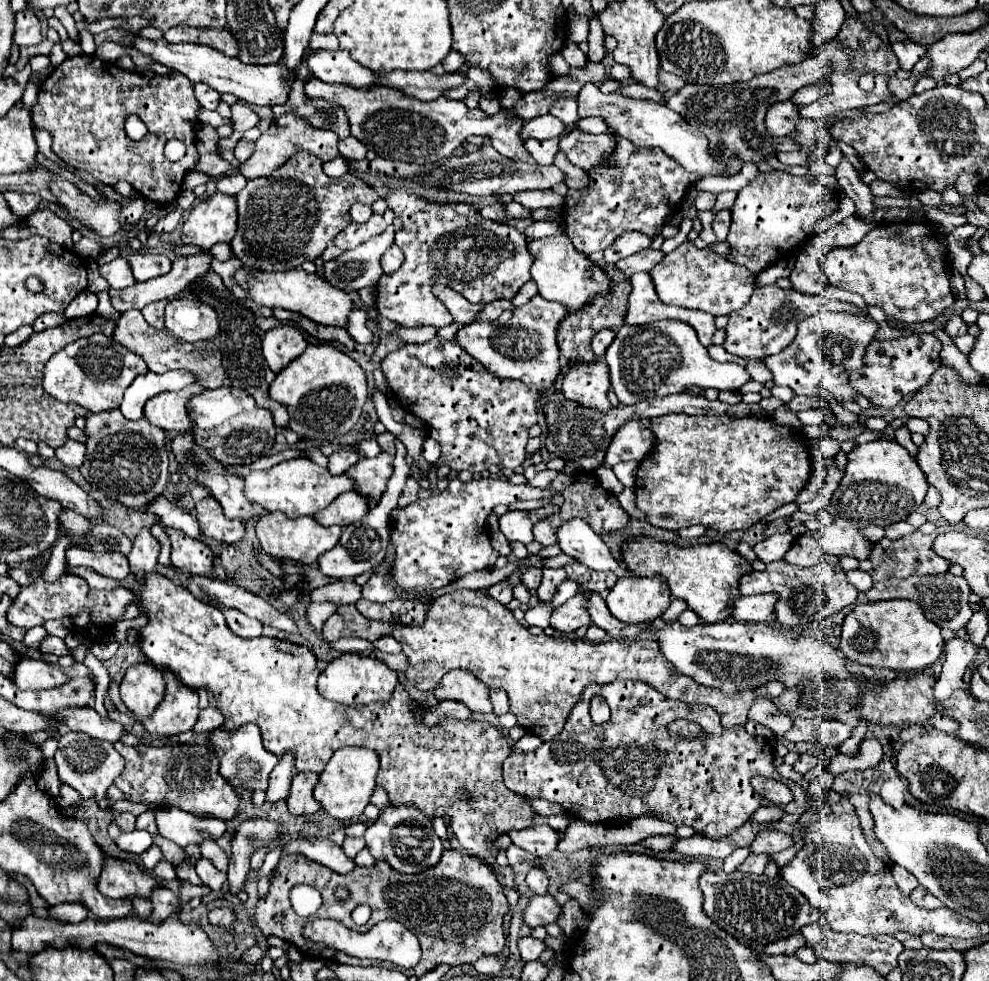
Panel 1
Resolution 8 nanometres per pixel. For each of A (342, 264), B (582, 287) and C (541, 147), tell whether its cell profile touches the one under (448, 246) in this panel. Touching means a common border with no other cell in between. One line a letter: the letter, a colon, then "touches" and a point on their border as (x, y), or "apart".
A: touches (394, 233)
B: touches (532, 258)
C: apart

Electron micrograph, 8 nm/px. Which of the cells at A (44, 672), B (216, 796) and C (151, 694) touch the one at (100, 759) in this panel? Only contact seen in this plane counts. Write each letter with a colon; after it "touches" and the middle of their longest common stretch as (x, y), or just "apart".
A: apart
B: touches (123, 761)
C: apart

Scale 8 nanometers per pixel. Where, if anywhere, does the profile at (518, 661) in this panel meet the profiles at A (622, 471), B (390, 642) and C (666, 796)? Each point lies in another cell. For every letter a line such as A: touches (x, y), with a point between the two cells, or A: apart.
A: apart
B: touches (391, 635)
C: touches (657, 691)

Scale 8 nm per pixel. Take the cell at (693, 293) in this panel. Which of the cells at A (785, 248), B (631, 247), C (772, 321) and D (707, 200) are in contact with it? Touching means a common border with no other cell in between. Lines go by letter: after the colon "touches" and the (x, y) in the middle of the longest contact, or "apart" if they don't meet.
A: touches (740, 265)
B: apart
C: touches (746, 303)
D: apart

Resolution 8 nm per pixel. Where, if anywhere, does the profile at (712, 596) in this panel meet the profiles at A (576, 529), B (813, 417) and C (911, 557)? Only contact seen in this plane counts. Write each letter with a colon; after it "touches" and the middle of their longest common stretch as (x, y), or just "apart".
A: touches (627, 569)
B: apart
C: apart

